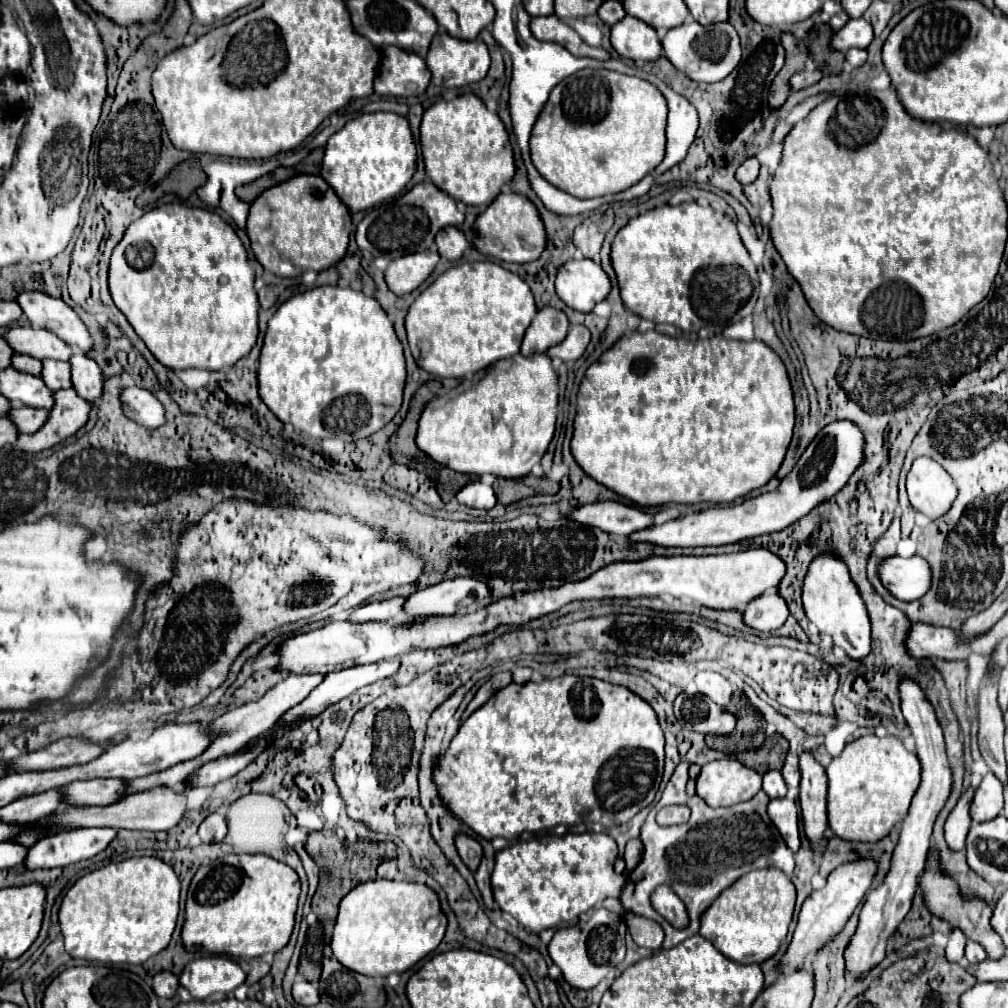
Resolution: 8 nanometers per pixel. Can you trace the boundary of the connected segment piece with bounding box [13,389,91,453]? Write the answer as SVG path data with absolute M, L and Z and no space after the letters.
M61 389L55 393L55 407L51 409L47 423L33 435L21 435L13 447L27 453L41 453L51 449L73 437L89 421L89 413L89 401L79 399L75 389Z

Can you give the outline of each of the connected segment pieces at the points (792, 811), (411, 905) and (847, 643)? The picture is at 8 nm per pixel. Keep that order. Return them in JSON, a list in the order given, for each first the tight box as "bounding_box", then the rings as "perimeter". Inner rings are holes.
[{"bounding_box":[769,799,801,851],"perimeter":[[[773,799],[769,803],[769,819],[779,829],[783,841],[791,851],[799,851],[801,835],[799,835],[799,811],[793,799]]]},{"bounding_box":[331,879,447,977],"perimeter":[[[377,879],[357,885],[339,907],[331,949],[351,971],[367,977],[405,973],[437,949],[447,931],[447,917],[433,889],[421,883]]]},{"bounding_box":[803,555,871,661],"perimeter":[[[823,555],[809,565],[803,585],[803,607],[807,619],[817,625],[819,633],[831,635],[833,645],[841,647],[851,659],[861,661],[871,653],[871,621],[867,607],[841,559]]]}]

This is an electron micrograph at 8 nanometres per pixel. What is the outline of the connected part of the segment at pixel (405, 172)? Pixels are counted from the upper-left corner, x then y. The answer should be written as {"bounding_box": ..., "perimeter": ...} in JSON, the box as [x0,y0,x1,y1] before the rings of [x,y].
{"bounding_box":[321,113,417,213],"perimeter":[[[363,113],[329,137],[321,177],[335,189],[351,213],[365,211],[375,203],[405,189],[417,169],[417,145],[409,121],[397,113]]]}

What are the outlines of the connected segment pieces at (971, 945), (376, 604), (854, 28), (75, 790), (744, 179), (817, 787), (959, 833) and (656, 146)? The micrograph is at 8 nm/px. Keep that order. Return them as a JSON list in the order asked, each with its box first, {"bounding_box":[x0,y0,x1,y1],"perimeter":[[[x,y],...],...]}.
[{"bounding_box":[965,941,987,963],"perimeter":[[[967,941],[967,947],[965,947],[965,959],[967,959],[969,963],[981,963],[985,957],[987,957],[987,955],[985,955],[985,951],[983,951],[983,947],[981,947],[979,943]]]},{"bounding_box":[351,597,407,623],"perimeter":[[[391,597],[367,603],[353,611],[351,621],[363,623],[363,621],[403,621],[403,603],[407,597]]]},{"bounding_box":[833,19,873,53],"perimeter":[[[851,19],[841,31],[833,33],[833,49],[847,53],[847,49],[857,47],[857,49],[867,49],[869,43],[873,41],[873,27],[865,19]]]},{"bounding_box":[63,779,125,805],"perimeter":[[[89,779],[73,781],[63,787],[65,801],[73,805],[111,805],[119,799],[119,789],[123,791],[125,779]]]},{"bounding_box":[735,157,759,185],"perimeter":[[[749,157],[749,159],[737,169],[737,173],[735,173],[737,181],[743,183],[743,185],[753,183],[753,181],[757,179],[757,175],[759,175],[759,161],[757,161],[755,157]]]},{"bounding_box":[799,753,827,851],"perimeter":[[[811,753],[799,755],[801,785],[799,803],[803,815],[803,829],[815,851],[825,847],[823,831],[827,829],[827,773]]]},{"bounding_box":[945,787,973,851],"perimeter":[[[969,787],[957,801],[955,809],[949,813],[945,821],[945,841],[951,851],[961,851],[965,847],[965,837],[969,833],[971,817],[969,817],[969,805],[973,799],[973,789]]]},{"bounding_box":[531,69,667,199],"perimeter":[[[583,69],[563,79],[549,95],[541,111],[531,139],[531,161],[535,169],[561,191],[577,199],[591,199],[625,191],[651,173],[665,155],[665,127],[667,127],[667,101],[661,91],[639,77],[607,69]]]}]

